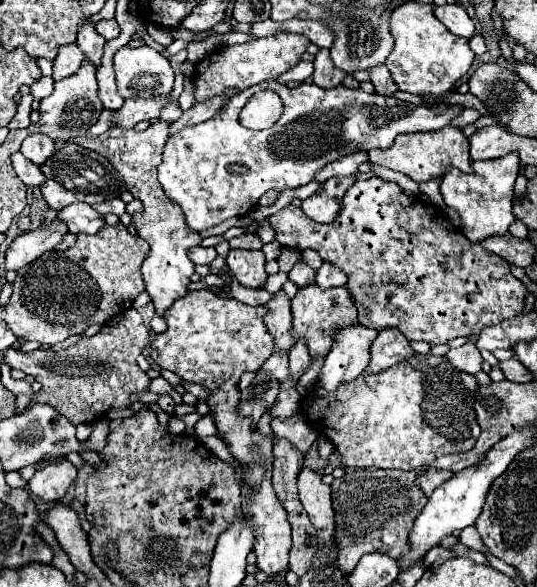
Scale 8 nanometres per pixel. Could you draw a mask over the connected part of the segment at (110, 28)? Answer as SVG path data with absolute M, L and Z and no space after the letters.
M101 19L101 21L95 23L95 29L105 39L115 39L119 35L119 25L117 25L115 19Z

